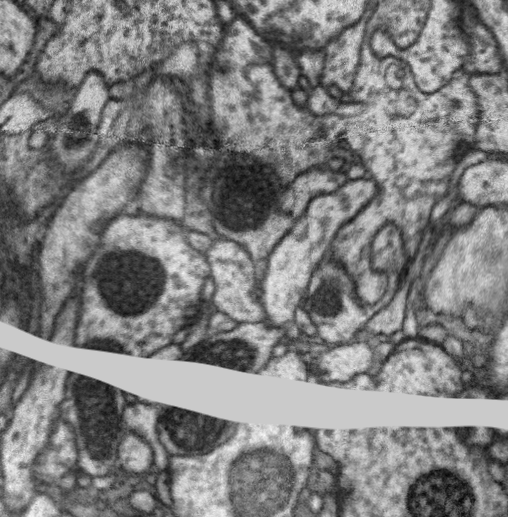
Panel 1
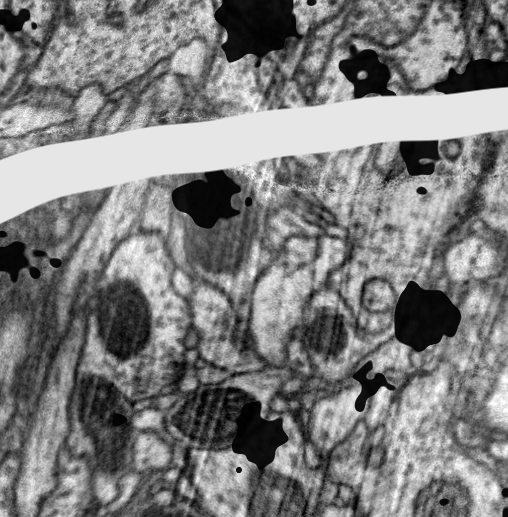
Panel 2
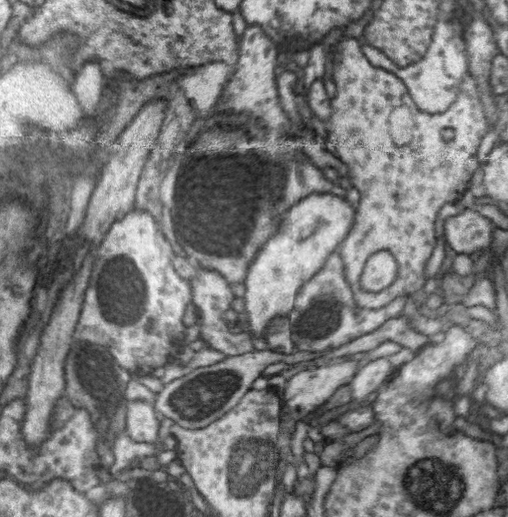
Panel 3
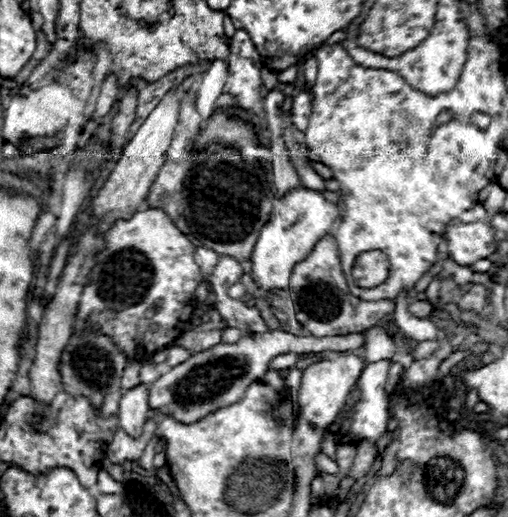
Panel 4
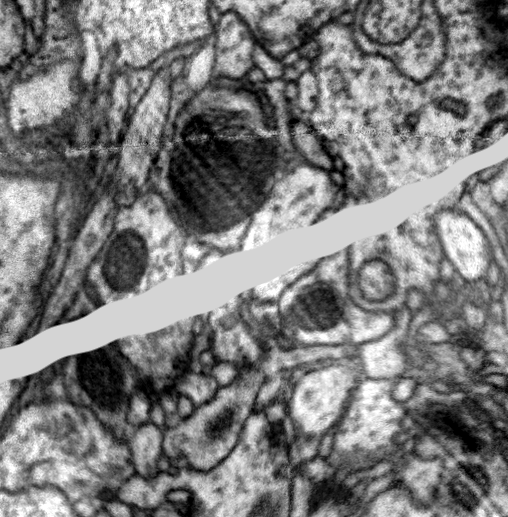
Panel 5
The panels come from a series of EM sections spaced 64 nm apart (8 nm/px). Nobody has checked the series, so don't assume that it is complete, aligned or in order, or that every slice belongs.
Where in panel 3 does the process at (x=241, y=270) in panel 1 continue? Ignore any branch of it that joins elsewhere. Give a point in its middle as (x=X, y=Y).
(x=211, y=296)

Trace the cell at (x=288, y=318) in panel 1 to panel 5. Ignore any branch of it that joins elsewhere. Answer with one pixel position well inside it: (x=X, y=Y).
(x=290, y=211)

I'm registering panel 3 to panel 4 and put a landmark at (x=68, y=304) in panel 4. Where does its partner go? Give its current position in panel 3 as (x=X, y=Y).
(x=75, y=299)

